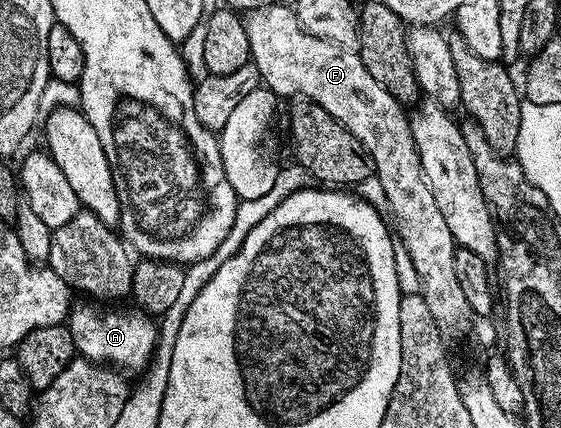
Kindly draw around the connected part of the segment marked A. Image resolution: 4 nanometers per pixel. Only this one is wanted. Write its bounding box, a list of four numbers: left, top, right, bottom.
[67,306,158,371]

